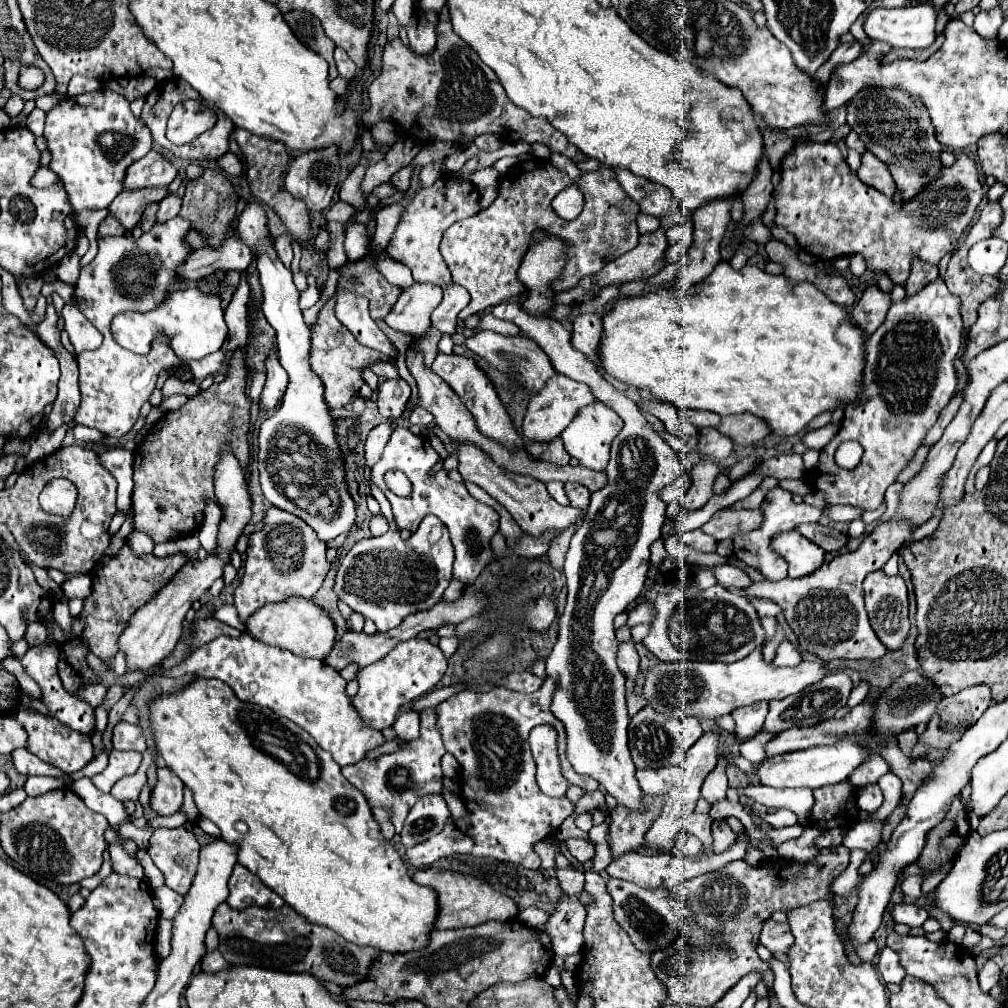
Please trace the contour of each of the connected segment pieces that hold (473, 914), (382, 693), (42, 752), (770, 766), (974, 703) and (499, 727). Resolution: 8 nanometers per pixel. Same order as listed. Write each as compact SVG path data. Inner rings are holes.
M427 868L427 870L417 870L413 874L413 880L421 886L431 886L439 894L441 908L439 908L439 916L437 916L437 924L435 924L437 930L479 926L479 924L485 924L489 920L507 922L519 914L519 906L509 896L497 892L487 882L483 882L475 876L469 876L469 874L461 874L461 872L453 872L453 870Z
M417 638L407 640L403 644L397 644L385 658L363 668L357 674L359 692L355 694L353 704L359 710L359 714L367 720L367 724L371 724L371 728L375 730L389 728L395 722L399 708L423 696L425 692L433 690L437 682L443 678L445 670L447 670L447 660L441 654L439 646Z
M19 708L13 716L23 724L23 728L29 734L29 750L35 756L39 756L43 762L57 766L65 774L73 774L73 772L81 770L87 762L93 760L91 740L87 736L79 736L79 732L71 732L71 728L61 724L57 718L49 718L49 716L43 716L39 712L29 712L25 708Z
M843 740L833 746L823 746L823 748L815 746L809 750L771 756L759 764L757 776L759 776L759 784L771 786L771 788L811 788L811 790L815 790L821 786L843 782L857 766L861 766L865 760L869 760L871 752L873 750L867 752L867 746L859 746L853 740L851 742Z
M975 686L969 690L961 690L959 694L953 694L949 698L943 698L937 704L937 712L931 716L927 730L919 736L919 742L911 750L911 754L909 754L911 760L925 758L925 754L929 754L931 750L949 748L969 726L973 726L981 718L981 714L989 708L989 704L991 704L991 690L987 686Z
M545 678L543 688L535 694L521 694L503 686L493 686L489 692L463 690L435 708L439 714L437 728L443 736L445 748L459 762L461 798L467 814L463 818L449 816L443 832L409 848L409 864L425 868L443 856L469 854L539 870L541 858L535 854L533 846L547 836L553 836L561 822L573 814L575 804L569 798L551 798L539 790L535 782L535 760L527 740L529 732L539 724L553 726L557 730L559 762L567 782L585 792L599 790L597 780L591 780L591 776L579 776L571 764L567 764L563 724L559 724L549 710L551 692L555 692L555 680Z

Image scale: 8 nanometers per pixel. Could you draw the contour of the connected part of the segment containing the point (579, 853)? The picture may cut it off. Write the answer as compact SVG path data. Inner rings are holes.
M567 838L565 840L565 846L567 846L567 852L579 862L579 864L585 864L587 860L593 858L595 854L595 848L589 840L583 840L583 838Z

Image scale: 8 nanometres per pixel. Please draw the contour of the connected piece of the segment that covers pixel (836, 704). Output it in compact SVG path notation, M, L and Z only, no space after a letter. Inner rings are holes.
M831 672L825 678L821 678L819 682L811 684L811 688L805 688L803 692L795 694L795 696L787 696L783 700L771 700L769 702L769 714L765 718L765 730L771 732L781 732L793 726L815 726L823 720L833 718L833 714L843 708L847 704L847 698L851 694L851 678L845 672Z

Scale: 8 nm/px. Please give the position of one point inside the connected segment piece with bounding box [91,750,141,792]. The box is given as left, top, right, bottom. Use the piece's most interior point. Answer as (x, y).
(121, 764)

